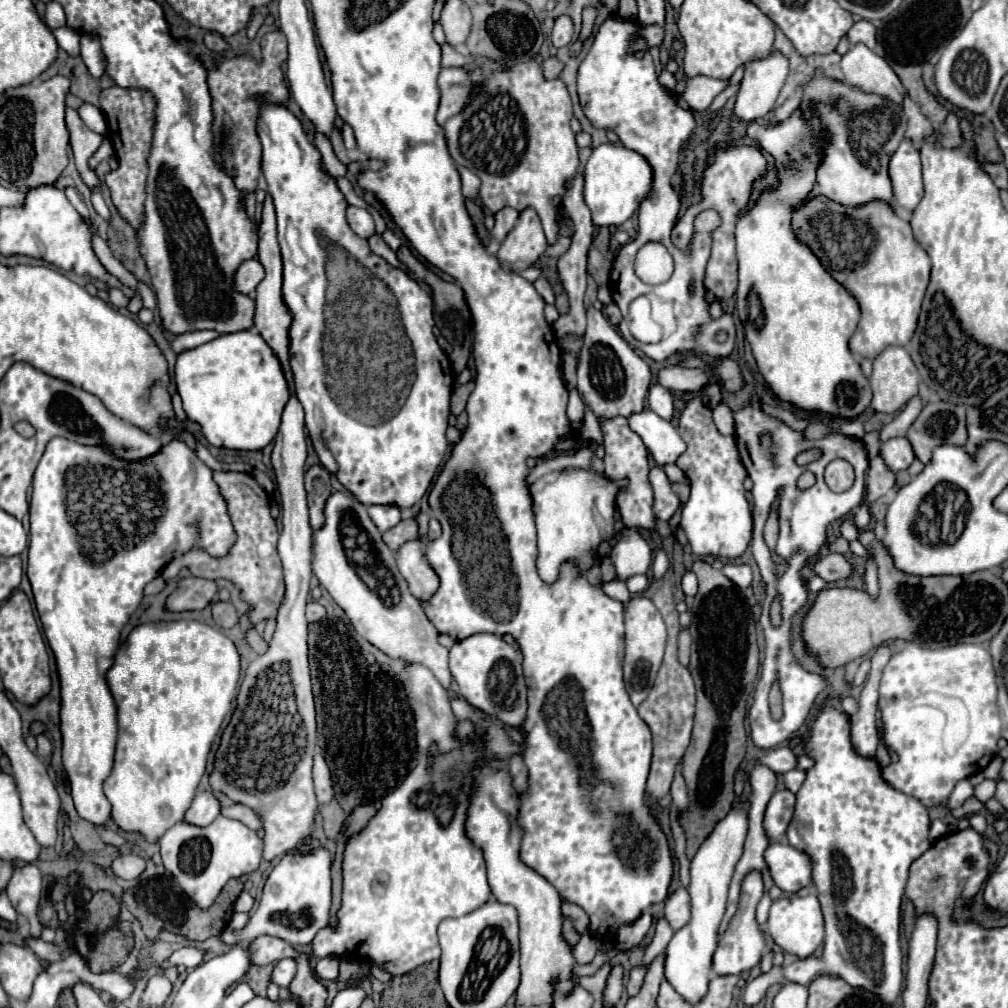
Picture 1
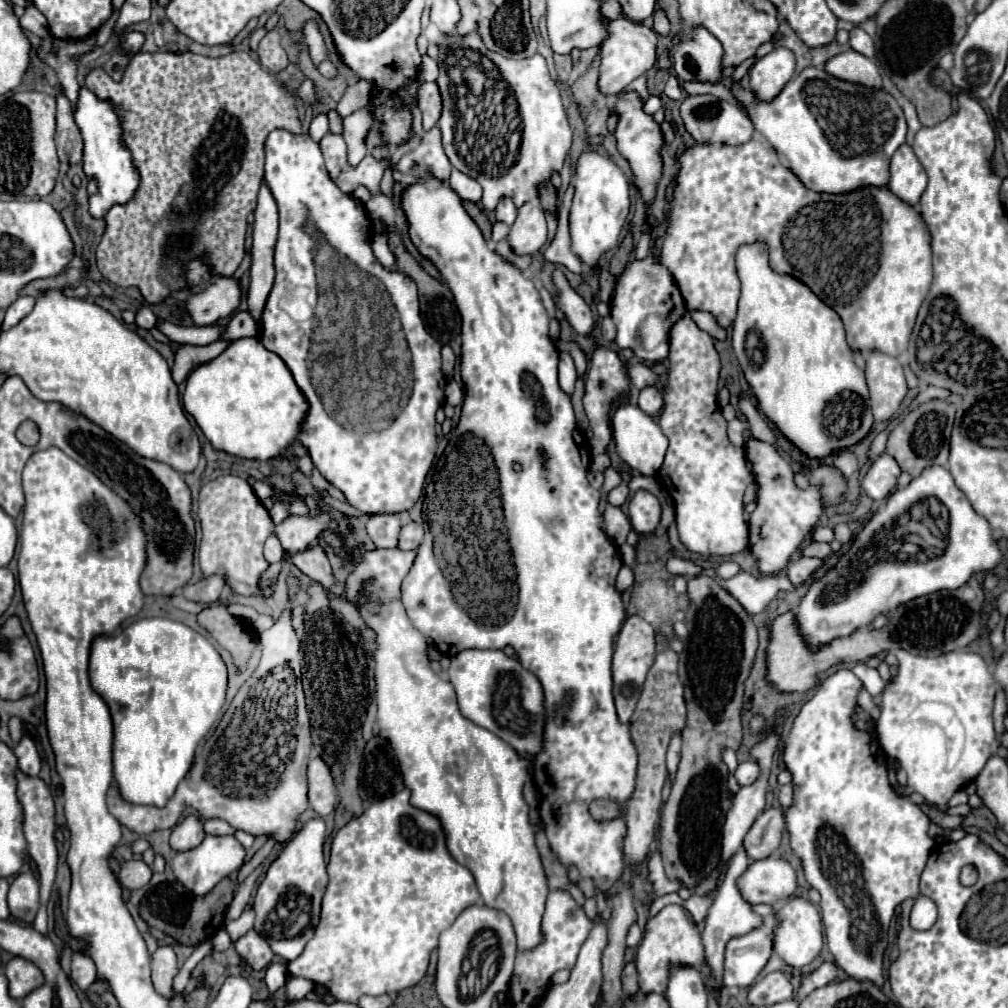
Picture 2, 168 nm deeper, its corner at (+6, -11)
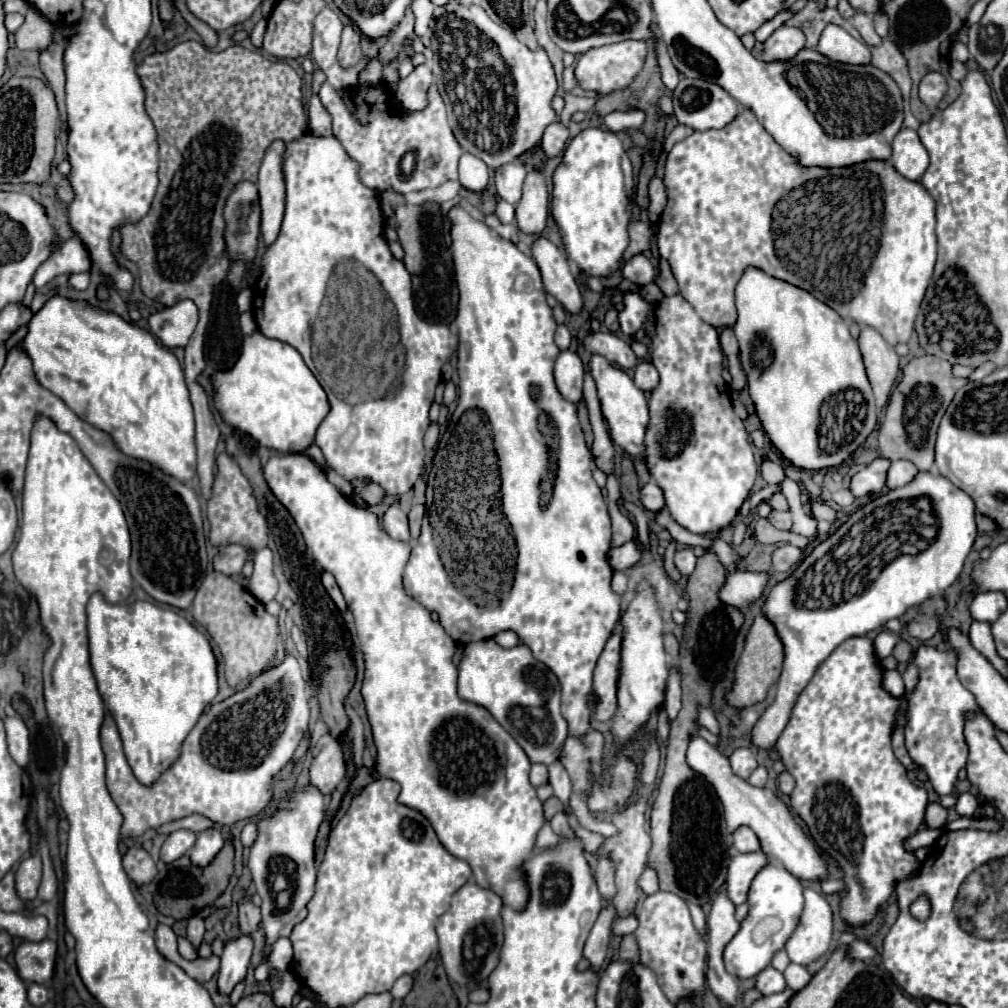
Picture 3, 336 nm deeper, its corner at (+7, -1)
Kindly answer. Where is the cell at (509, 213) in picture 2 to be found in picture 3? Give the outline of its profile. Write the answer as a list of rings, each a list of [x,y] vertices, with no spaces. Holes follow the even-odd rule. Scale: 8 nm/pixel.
[[[512,163],[512,165],[502,165],[496,169],[496,189],[498,197],[508,201],[508,203],[518,203],[522,195],[522,185],[526,179],[526,167],[522,163]]]

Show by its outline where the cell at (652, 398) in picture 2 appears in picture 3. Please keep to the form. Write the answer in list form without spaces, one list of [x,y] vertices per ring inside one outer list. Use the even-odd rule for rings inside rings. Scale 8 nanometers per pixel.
[[[640,361],[634,369],[634,383],[640,391],[652,393],[658,385],[658,373],[656,367],[650,361]]]

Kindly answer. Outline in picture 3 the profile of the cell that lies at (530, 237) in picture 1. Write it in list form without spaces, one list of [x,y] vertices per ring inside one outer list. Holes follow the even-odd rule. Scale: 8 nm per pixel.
[[[530,171],[524,181],[522,199],[516,205],[518,231],[528,235],[540,235],[548,219],[548,191],[542,171]]]

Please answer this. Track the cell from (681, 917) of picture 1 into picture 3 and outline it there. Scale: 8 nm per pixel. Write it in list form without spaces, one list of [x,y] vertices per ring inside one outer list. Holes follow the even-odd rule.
[[[658,891],[654,895],[648,895],[636,907],[636,919],[638,929],[634,931],[634,937],[640,947],[640,963],[656,973],[666,997],[672,1003],[678,1003],[690,993],[696,993],[700,997],[706,969],[706,941],[696,931],[686,901],[674,893]]]

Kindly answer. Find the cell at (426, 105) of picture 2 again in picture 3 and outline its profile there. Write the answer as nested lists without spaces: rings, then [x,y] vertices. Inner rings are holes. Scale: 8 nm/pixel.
[[[418,65],[406,79],[398,83],[398,91],[394,95],[398,109],[404,113],[416,113],[426,109],[428,89],[432,83],[434,83],[434,77],[428,65]]]

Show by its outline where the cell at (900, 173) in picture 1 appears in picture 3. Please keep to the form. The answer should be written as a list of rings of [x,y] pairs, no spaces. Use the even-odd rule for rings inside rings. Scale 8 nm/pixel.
[[[902,129],[894,137],[890,163],[902,177],[910,181],[920,181],[920,177],[928,169],[928,151],[920,143],[916,131]]]

